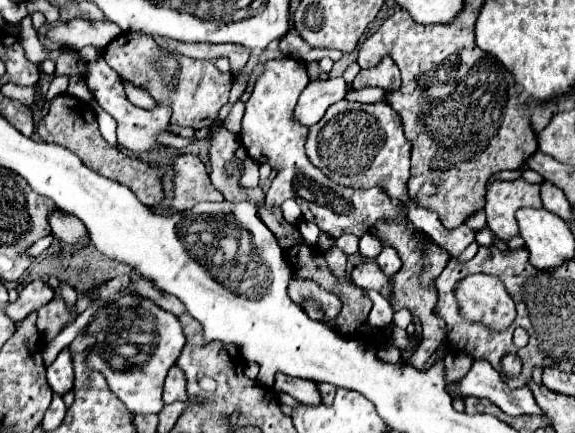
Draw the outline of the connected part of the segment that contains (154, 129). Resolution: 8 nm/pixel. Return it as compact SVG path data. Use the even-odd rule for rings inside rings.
M99 58L95 62L89 62L89 74L85 76L85 80L89 84L91 94L99 102L99 106L117 120L117 142L123 148L127 148L127 150L131 150L135 154L143 154L143 152L153 152L157 148L165 148L163 144L157 142L157 138L163 132L171 134L171 122L169 122L171 110L167 108L167 104L157 104L153 110L143 110L143 108L133 106L127 100L125 92L123 92L123 86L121 86L121 82L117 78L117 72L113 68L109 68L103 58Z

